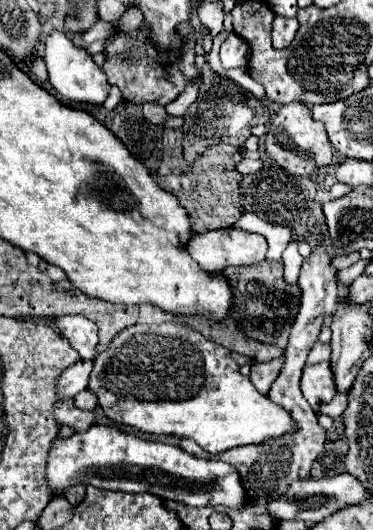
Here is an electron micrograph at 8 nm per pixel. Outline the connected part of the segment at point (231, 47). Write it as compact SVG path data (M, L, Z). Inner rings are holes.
M230 34L220 46L220 62L224 68L246 68L248 66L248 44L236 34Z

